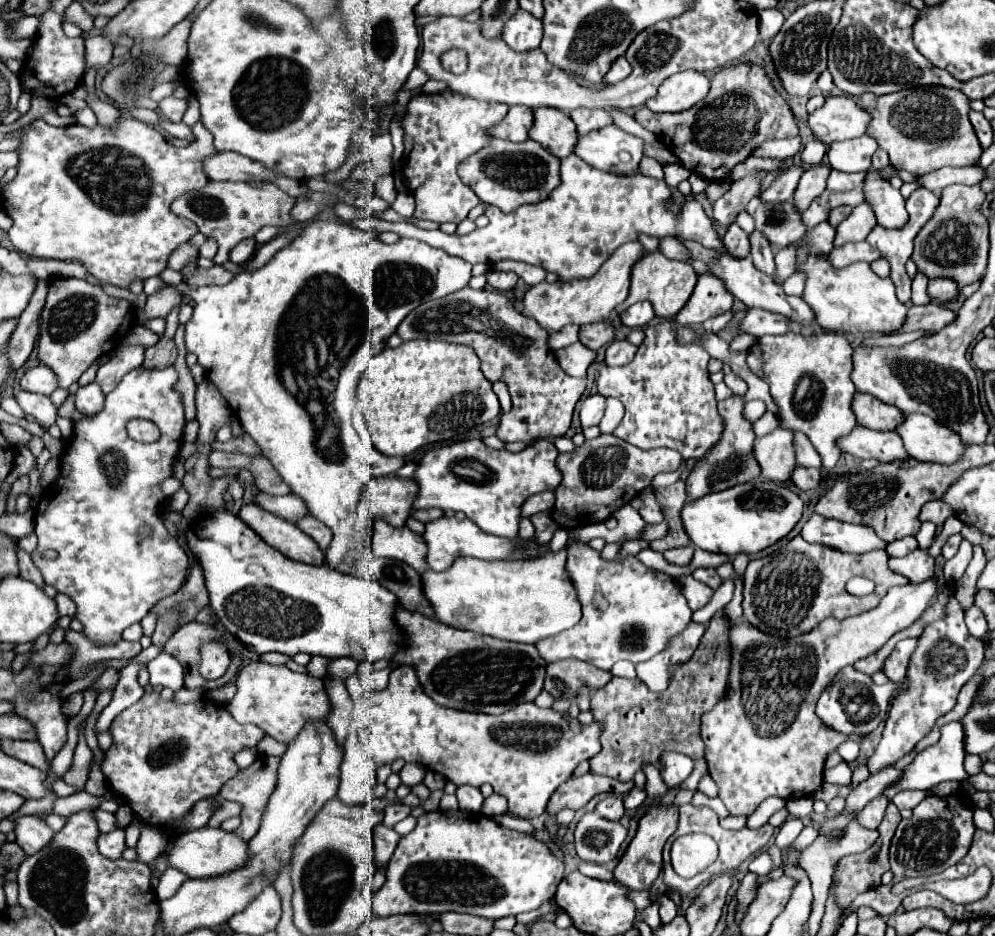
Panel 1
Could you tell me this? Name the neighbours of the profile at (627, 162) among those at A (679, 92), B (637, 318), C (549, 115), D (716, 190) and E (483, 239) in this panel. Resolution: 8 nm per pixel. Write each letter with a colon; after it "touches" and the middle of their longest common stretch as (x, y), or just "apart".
A: apart
B: apart
C: touches (575, 145)
D: apart
E: touches (603, 169)

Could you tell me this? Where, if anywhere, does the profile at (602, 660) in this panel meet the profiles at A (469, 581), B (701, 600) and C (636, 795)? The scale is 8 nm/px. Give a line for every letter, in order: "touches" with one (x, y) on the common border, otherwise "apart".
A: touches (573, 586)
B: touches (684, 596)
C: apart

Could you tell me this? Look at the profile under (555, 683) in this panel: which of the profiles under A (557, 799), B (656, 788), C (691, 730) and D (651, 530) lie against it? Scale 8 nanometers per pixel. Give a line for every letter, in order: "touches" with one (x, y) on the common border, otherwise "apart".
A: apart
B: apart
C: touches (603, 685)
D: apart

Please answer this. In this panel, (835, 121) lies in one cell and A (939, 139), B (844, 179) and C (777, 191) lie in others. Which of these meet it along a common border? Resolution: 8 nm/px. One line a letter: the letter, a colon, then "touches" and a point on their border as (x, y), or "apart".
A: touches (867, 112)
B: apart
C: apart

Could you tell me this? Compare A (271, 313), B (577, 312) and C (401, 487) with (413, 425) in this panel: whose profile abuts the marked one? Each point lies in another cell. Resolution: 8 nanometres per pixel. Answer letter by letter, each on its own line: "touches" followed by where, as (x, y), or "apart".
A: touches (385, 453)
B: apart
C: apart

